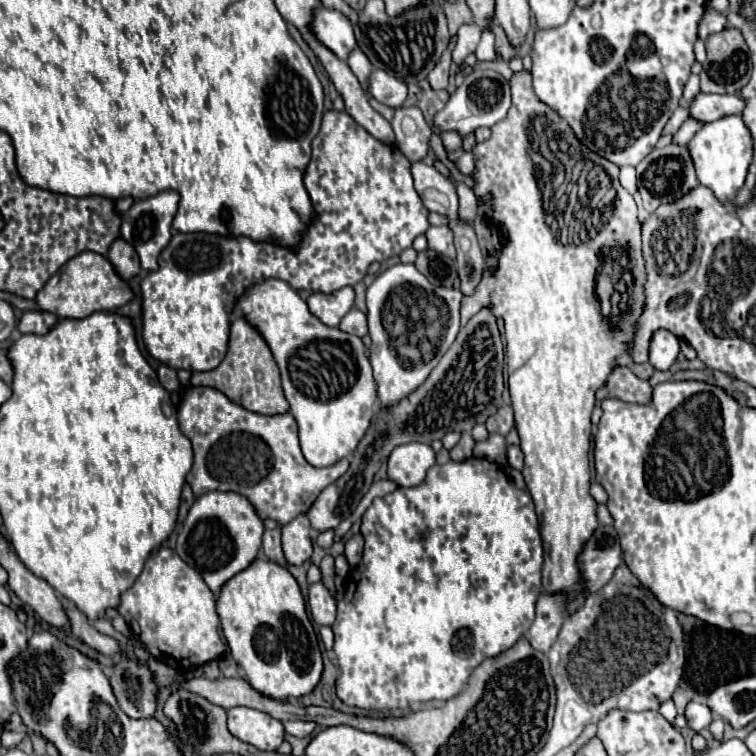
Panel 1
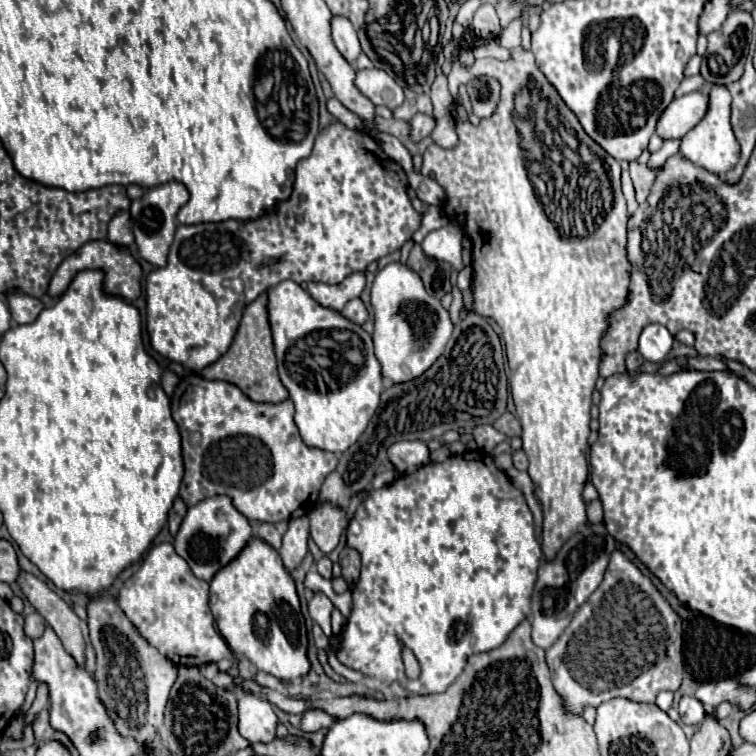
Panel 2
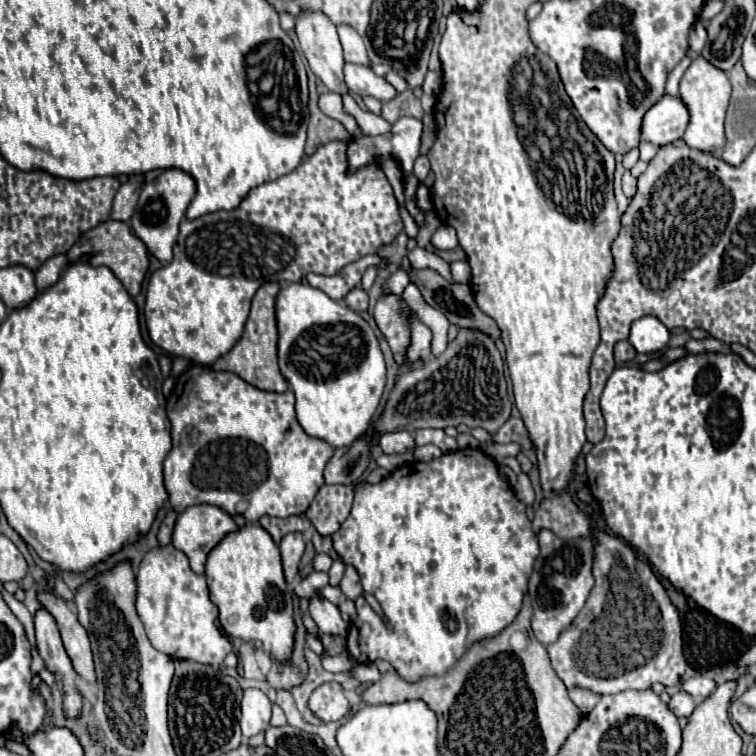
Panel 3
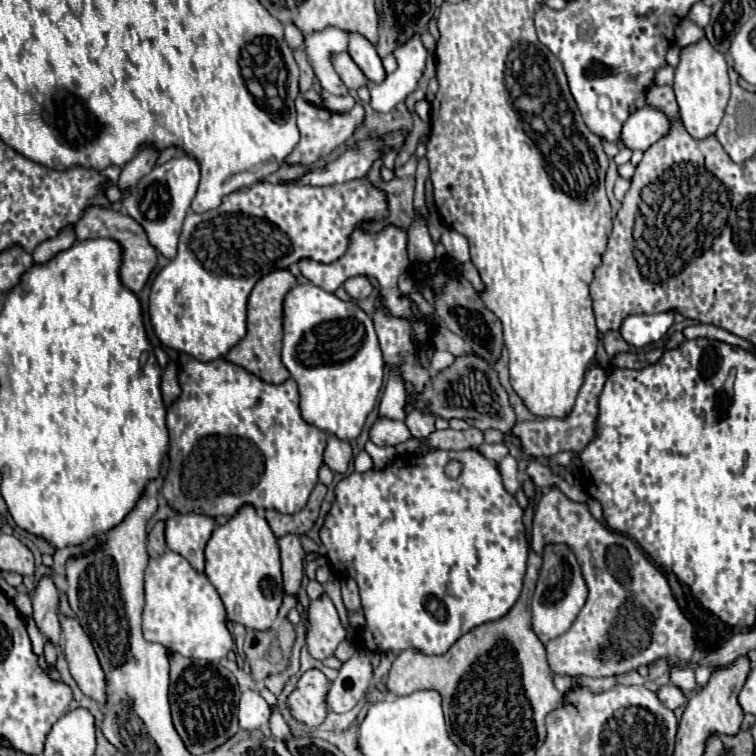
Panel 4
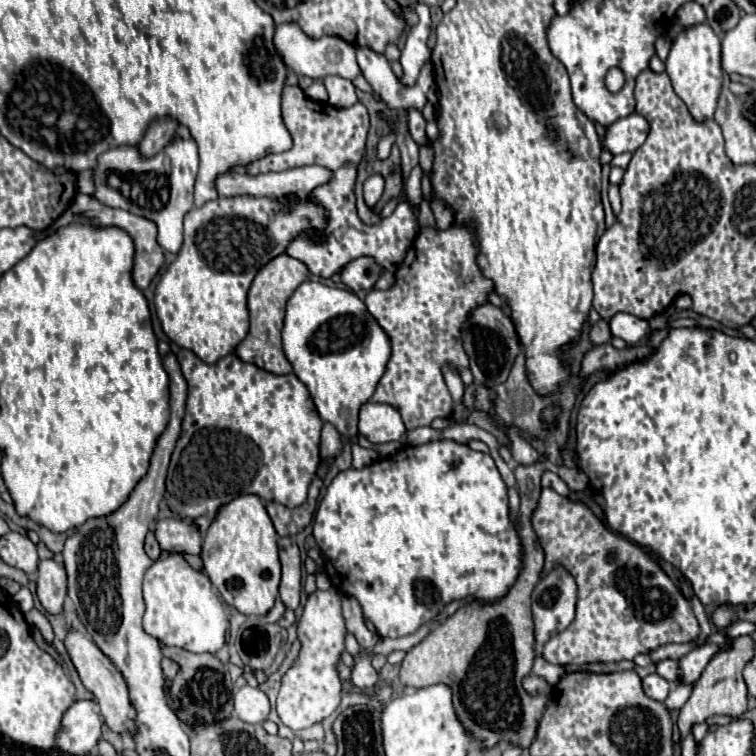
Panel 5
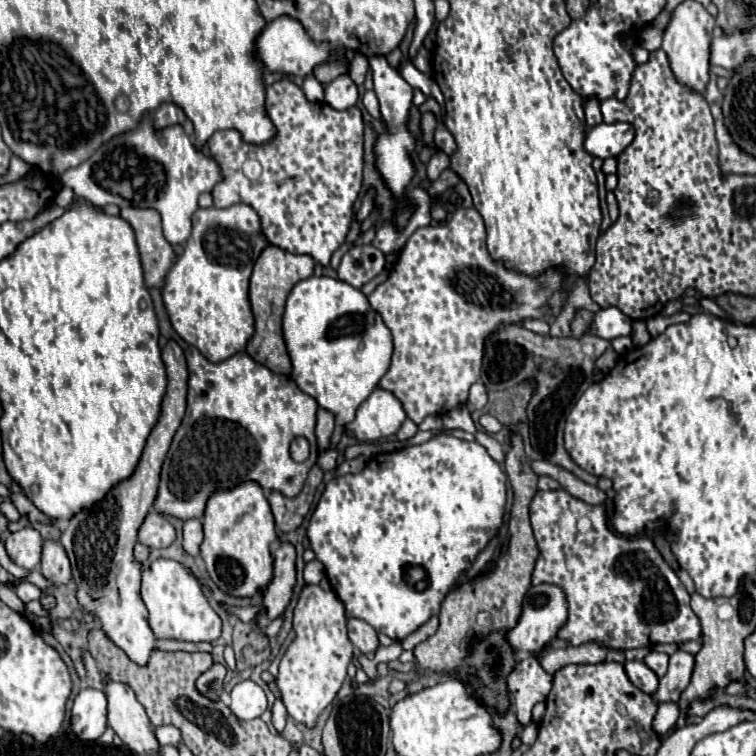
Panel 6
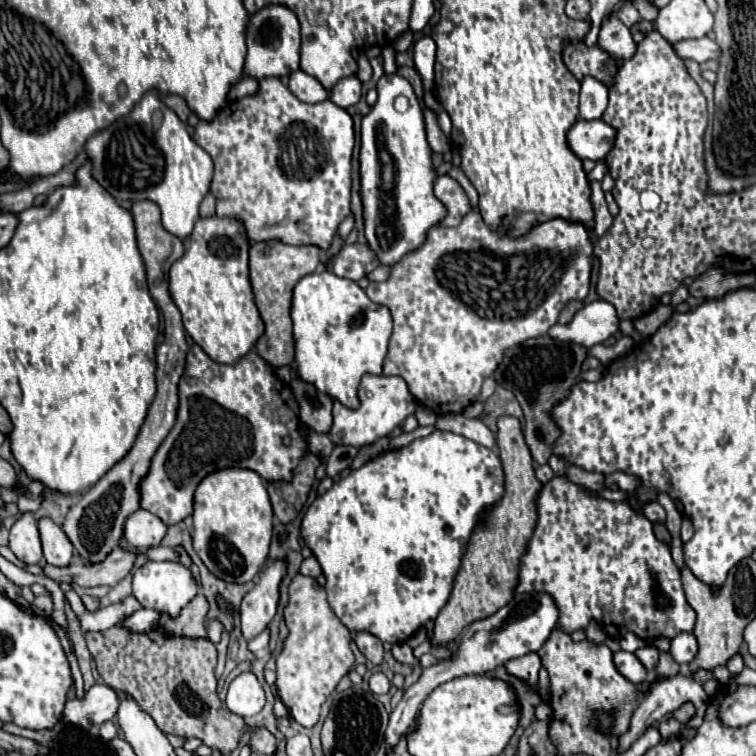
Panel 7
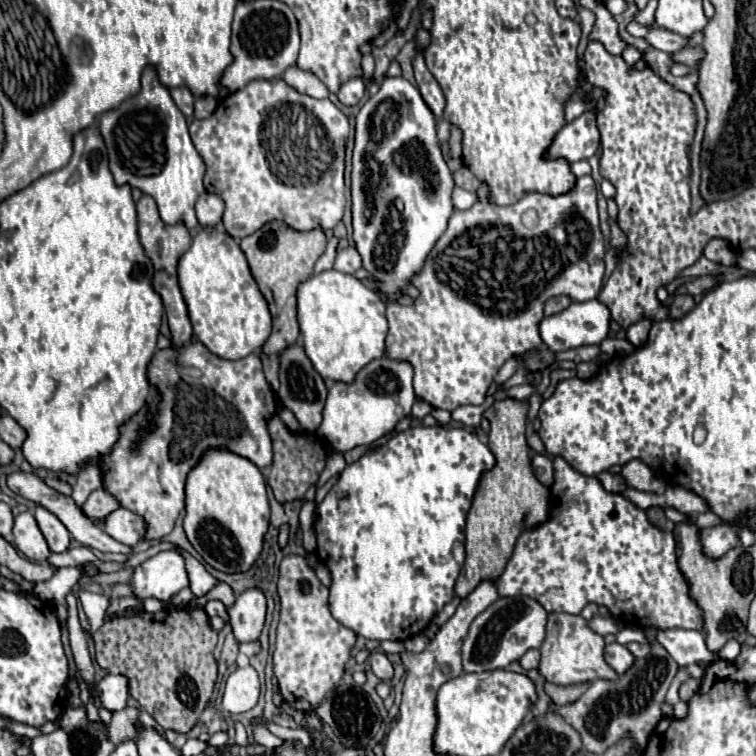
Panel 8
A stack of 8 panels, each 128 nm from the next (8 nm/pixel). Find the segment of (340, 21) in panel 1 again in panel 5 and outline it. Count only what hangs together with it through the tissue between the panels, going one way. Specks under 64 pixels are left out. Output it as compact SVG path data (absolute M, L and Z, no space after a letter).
M356 48L356 58L362 70L362 76L372 86L372 90L382 96L384 104L396 110L402 110L402 108L416 108L420 112L424 110L428 101L427 92L435 83L431 64L422 68L416 86L406 88L398 82L398 78L390 68L390 62L382 54L372 52L370 48Z

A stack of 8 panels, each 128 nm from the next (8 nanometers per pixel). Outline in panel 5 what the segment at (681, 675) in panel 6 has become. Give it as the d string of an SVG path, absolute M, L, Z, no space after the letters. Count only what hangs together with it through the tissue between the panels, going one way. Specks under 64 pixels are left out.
M704 644L696 650L692 650L688 656L684 656L680 660L680 666L682 666L682 672L684 672L684 680L682 682L694 682L702 676L708 660L712 660L712 656L716 656L718 652L724 652L724 650L730 650L732 646L730 644Z

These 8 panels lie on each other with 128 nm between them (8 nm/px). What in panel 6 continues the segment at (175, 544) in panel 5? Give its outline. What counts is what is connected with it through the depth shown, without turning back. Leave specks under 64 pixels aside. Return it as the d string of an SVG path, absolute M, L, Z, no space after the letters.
M152 510L140 526L138 540L150 548L168 548L176 540L176 530L166 518Z

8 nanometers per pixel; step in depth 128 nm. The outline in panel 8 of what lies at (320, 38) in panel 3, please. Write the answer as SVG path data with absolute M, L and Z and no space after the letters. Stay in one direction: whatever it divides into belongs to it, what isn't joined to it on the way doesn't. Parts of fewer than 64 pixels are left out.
M352 78L348 80L346 84L340 86L340 92L338 92L338 100L344 104L344 106L356 106L360 102L360 98L364 96L364 80L362 78Z

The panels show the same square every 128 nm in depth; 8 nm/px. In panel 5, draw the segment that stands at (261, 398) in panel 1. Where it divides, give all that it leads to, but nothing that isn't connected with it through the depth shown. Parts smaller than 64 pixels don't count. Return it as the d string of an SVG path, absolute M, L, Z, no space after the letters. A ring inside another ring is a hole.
M282 254L274 260L270 260L254 278L252 288L248 292L248 310L250 310L250 330L248 336L238 344L236 356L242 362L254 364L266 372L272 374L290 374L292 366L286 360L282 352L282 342L280 342L280 332L282 332L282 322L284 322L284 306L290 294L308 278L308 270L302 262L290 258L288 254ZM276 324L278 324L278 334L276 334Z

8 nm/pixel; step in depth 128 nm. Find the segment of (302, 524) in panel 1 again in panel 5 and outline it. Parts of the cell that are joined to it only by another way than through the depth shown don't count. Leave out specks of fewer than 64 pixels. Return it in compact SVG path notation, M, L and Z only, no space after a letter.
M292 538L278 540L280 562L282 562L282 582L280 582L280 598L286 608L296 610L300 604L300 550Z

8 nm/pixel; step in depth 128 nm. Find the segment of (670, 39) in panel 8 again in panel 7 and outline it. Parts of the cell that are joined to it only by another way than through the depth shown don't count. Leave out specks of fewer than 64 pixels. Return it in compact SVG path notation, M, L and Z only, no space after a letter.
M704 36L700 40L686 40L686 42L678 42L674 46L676 54L680 58L692 58L696 62L706 62L706 60L718 60L720 58L720 46L716 44L716 40Z

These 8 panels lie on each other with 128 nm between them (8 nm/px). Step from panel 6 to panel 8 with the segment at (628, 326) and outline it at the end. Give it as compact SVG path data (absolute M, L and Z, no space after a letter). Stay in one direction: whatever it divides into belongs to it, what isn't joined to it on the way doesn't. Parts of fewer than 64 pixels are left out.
M590 300L590 302L572 302L570 308L566 308L560 314L546 316L540 324L540 336L548 348L554 352L564 352L570 348L578 346L588 346L588 344L600 344L610 332L610 312L600 300Z

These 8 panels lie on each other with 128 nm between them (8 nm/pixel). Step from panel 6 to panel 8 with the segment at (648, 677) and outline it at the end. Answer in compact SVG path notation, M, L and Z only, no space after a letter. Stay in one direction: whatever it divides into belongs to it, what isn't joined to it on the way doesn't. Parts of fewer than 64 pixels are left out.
M618 642L608 644L604 656L606 656L606 662L608 662L618 674L628 672L628 668L634 664L634 656L632 656L632 652L628 652L628 648L622 646L622 644L618 644Z

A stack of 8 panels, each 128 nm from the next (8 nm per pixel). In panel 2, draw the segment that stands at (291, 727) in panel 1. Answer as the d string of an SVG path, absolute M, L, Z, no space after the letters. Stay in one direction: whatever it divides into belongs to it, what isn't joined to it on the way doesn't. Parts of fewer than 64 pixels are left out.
M310 710L310 712L306 712L302 716L300 730L306 732L306 734L310 734L310 732L318 732L322 728L330 728L332 724L334 724L334 718L328 716L326 712L322 712L322 710Z

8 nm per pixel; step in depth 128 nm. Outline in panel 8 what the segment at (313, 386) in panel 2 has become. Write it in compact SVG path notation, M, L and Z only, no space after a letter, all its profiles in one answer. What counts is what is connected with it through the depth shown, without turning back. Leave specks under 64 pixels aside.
M326 270L304 280L298 286L298 324L304 352L324 380L350 384L360 368L384 356L386 304L352 274Z

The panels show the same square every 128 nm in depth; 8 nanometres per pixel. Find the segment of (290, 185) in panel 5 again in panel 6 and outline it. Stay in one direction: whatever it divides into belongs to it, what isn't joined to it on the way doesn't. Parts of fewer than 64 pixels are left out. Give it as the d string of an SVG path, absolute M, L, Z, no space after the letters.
M144 118L136 130L124 132L110 142L106 142L98 152L82 162L76 168L70 168L62 174L62 180L66 186L74 190L76 196L92 202L94 206L106 206L106 204L116 204L116 206L134 206L134 208L154 208L162 216L162 230L164 238L174 246L174 244L184 244L190 236L190 216L198 210L198 196L202 192L210 192L220 180L222 172L220 166L216 164L214 158L208 154L202 154L194 148L190 142L188 134L182 130L182 126L170 126L164 128L162 132L152 130L150 118Z

